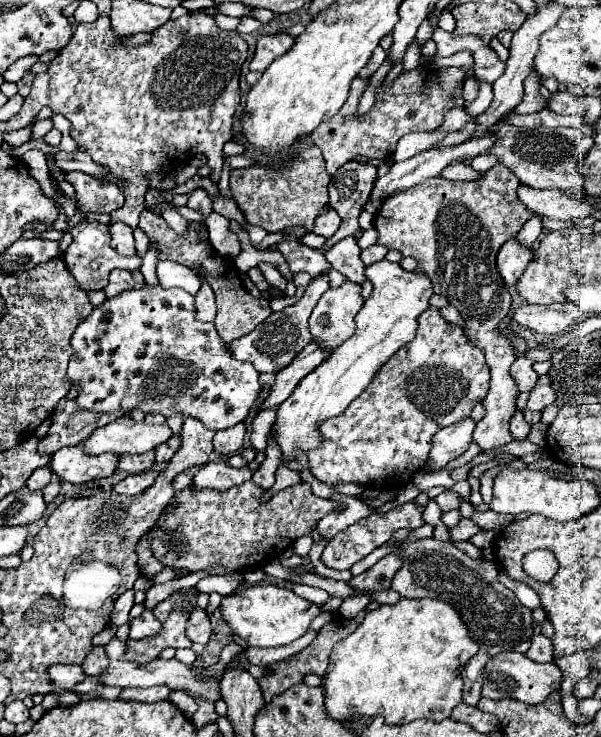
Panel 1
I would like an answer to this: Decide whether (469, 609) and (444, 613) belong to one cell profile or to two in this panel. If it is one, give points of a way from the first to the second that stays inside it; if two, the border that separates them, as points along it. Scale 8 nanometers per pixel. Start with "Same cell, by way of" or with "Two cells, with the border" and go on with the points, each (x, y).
Two cells, with the border (400, 597), (434, 598), (448, 602), (456, 607), (457, 612), (459, 612), (469, 629), (471, 638), (480, 646), (477, 654), (467, 664), (462, 666)

